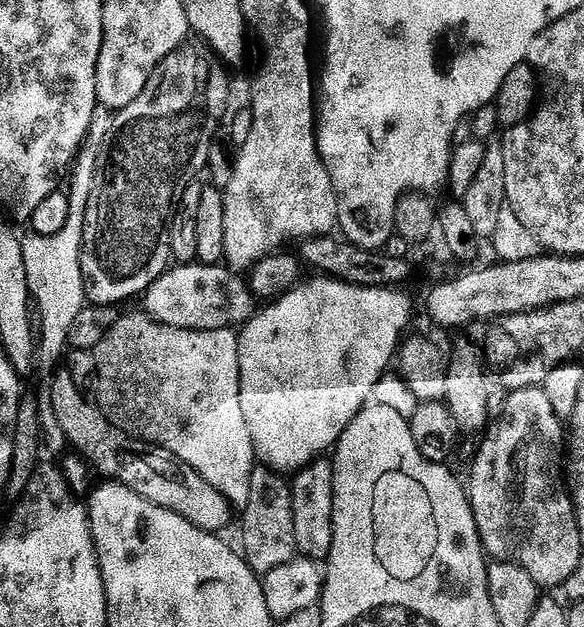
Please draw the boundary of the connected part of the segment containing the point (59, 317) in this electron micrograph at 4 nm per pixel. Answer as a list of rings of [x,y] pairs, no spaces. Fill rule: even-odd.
[[[107,112],[96,113],[91,121],[91,130],[77,154],[77,157],[81,159],[81,164],[73,164],[75,179],[71,182],[71,190],[69,189],[71,207],[68,223],[61,229],[61,232],[47,237],[31,236],[29,240],[26,239],[23,242],[27,293],[33,303],[34,313],[36,315],[41,312],[47,314],[47,324],[51,324],[53,336],[61,336],[61,334],[65,336],[65,330],[74,331],[77,316],[85,308],[85,279],[83,269],[77,268],[79,252],[83,248],[83,216],[87,213],[91,183],[95,181],[95,173],[99,170],[99,162],[93,162],[93,158],[101,157],[101,151],[106,147],[112,129],[112,115]],[[87,142],[93,142],[93,144]]]

